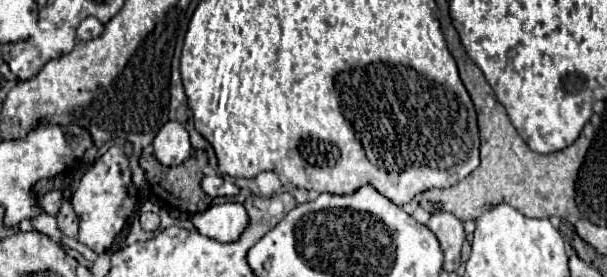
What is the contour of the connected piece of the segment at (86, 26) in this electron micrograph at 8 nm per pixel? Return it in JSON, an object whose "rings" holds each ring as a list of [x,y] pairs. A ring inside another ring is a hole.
{"rings":[[[89,16],[89,18],[85,18],[85,20],[79,24],[79,28],[77,28],[77,38],[79,38],[79,40],[93,40],[93,38],[97,38],[101,32],[103,32],[103,24],[101,24],[97,18]]]}

